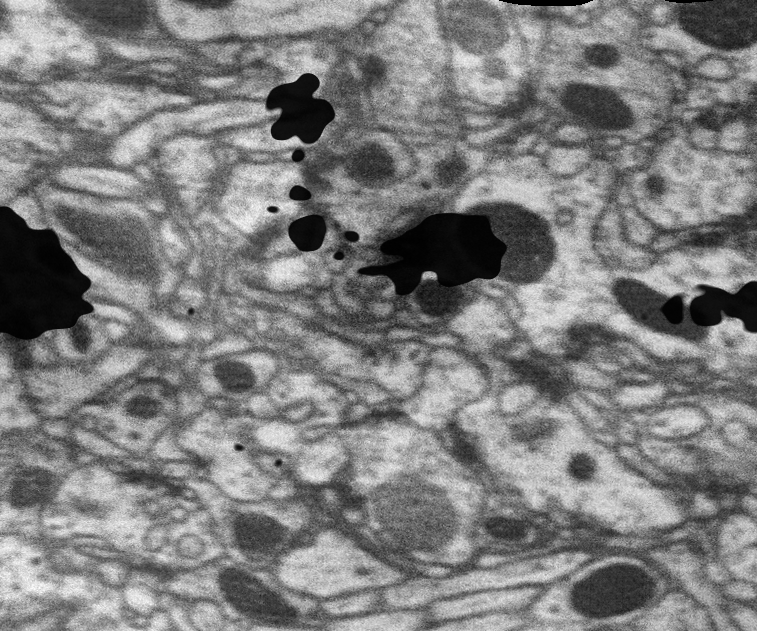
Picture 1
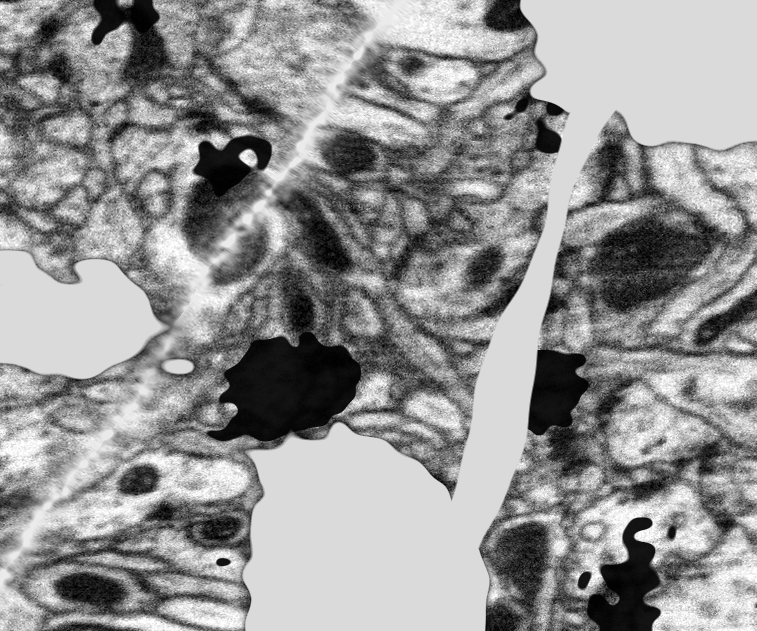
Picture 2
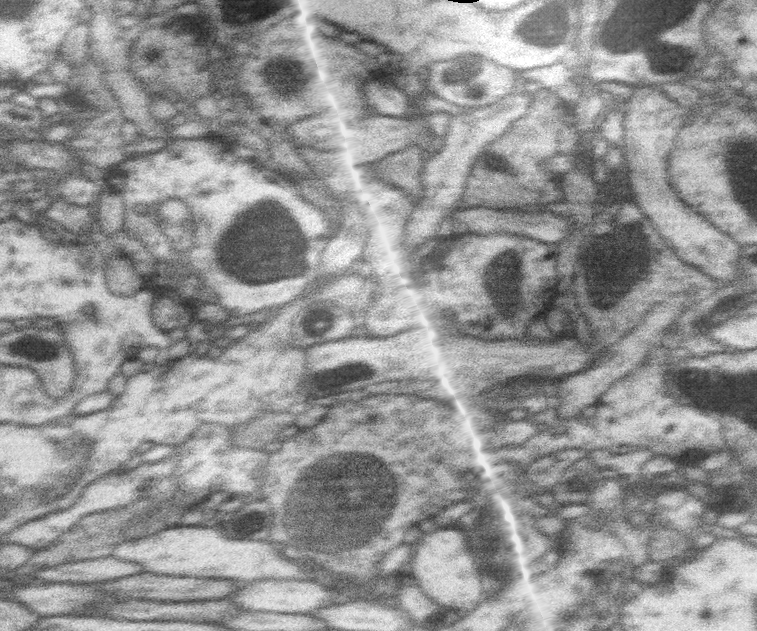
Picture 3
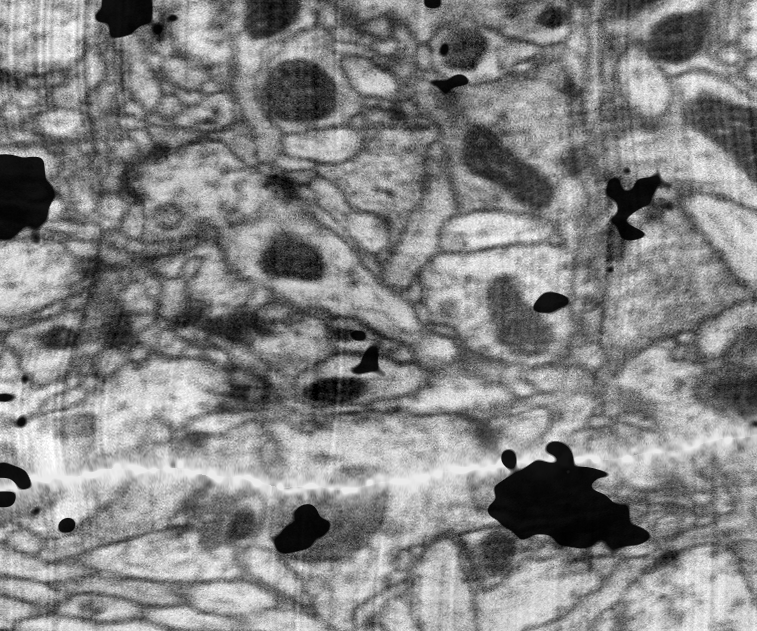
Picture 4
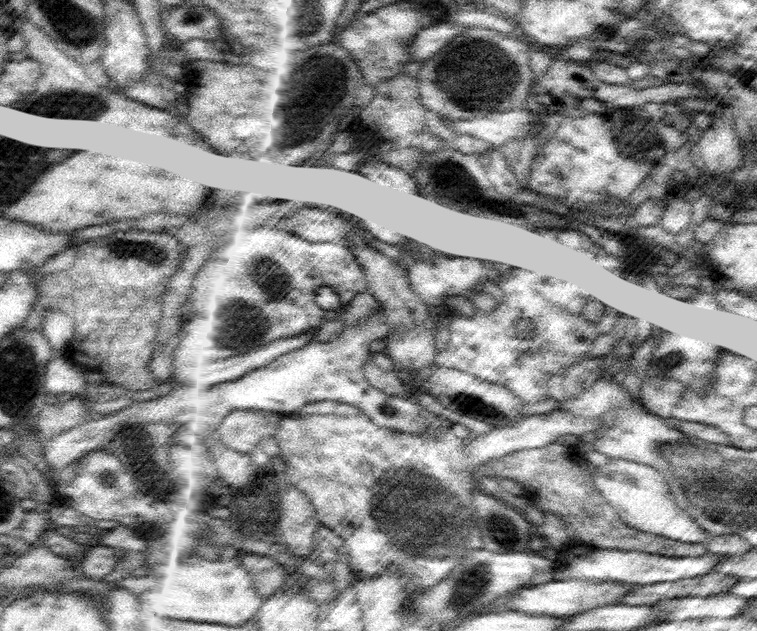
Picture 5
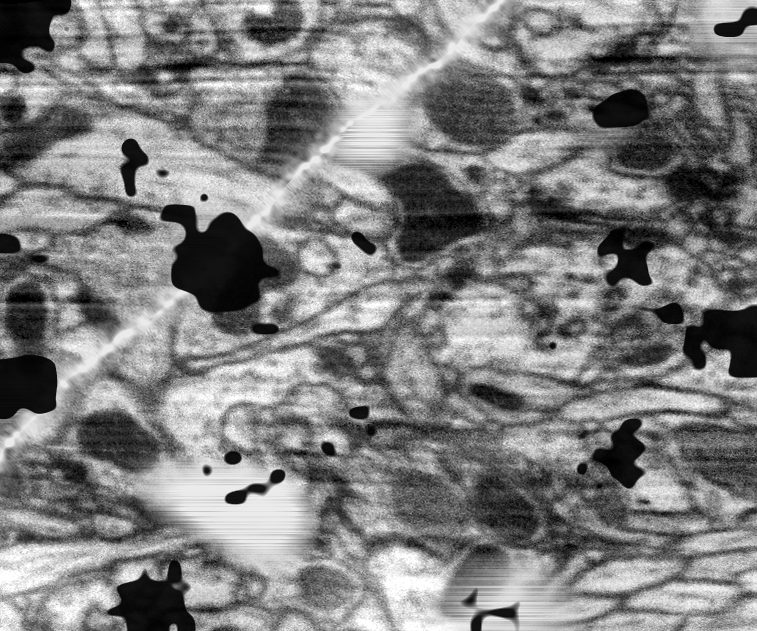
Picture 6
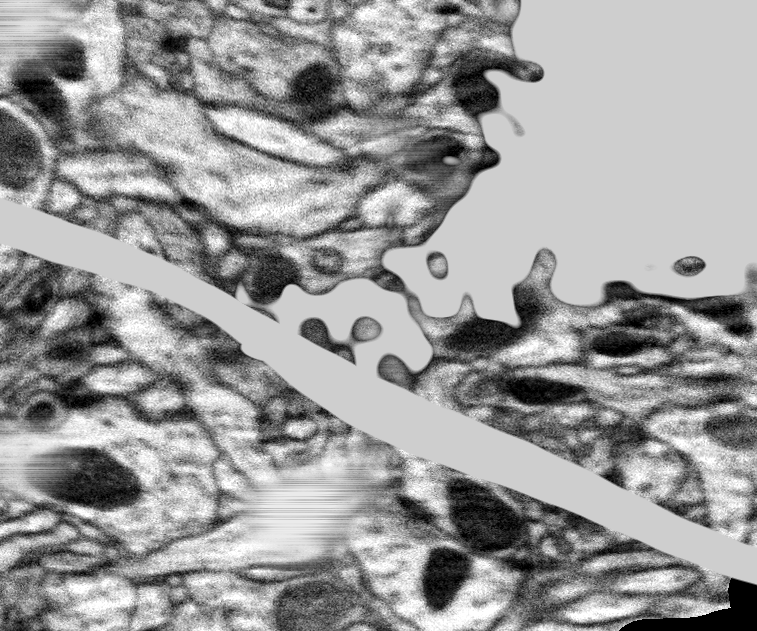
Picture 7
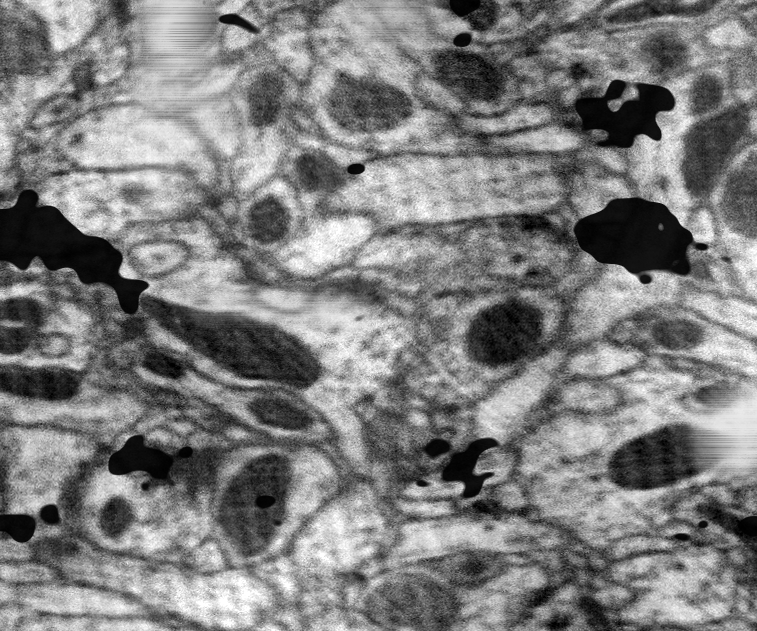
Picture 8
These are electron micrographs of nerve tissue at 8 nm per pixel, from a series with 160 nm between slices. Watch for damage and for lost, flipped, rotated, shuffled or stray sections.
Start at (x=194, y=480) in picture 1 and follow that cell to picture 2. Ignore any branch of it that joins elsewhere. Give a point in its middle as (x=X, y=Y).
(x=526, y=549)

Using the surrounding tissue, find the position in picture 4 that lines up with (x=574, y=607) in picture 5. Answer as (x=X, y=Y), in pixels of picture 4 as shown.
(x=170, y=602)

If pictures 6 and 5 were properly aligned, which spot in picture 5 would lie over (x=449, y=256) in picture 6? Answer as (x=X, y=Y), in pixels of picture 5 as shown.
(x=446, y=271)

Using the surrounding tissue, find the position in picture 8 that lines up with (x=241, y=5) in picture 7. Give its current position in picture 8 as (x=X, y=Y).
(x=518, y=41)

